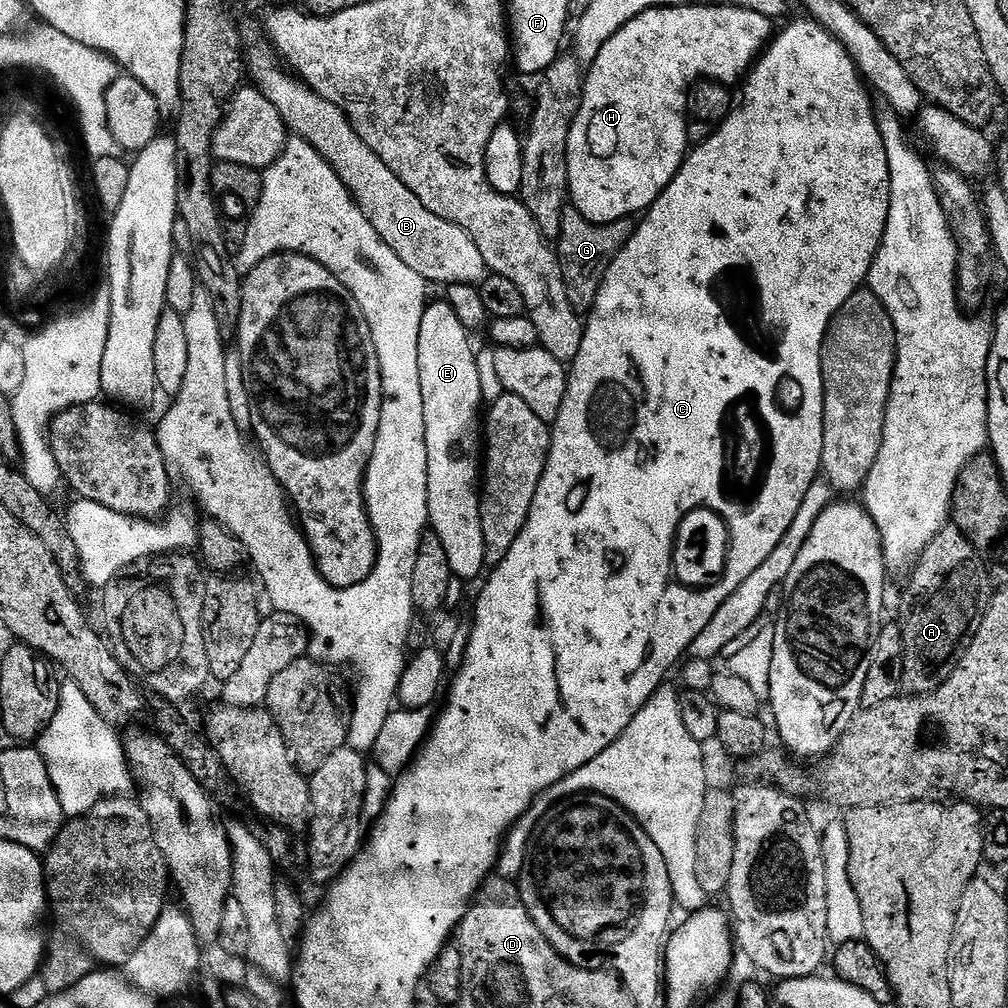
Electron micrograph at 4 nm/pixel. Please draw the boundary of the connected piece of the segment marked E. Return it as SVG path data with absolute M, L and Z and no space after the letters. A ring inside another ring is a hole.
M447 302L435 304L429 303L425 307L422 314L422 326L418 330L418 374L422 382L422 414L426 418L426 466L423 471L428 475L428 481L424 484L422 489L423 495L426 497L426 515L427 523L430 525L431 531L438 538L438 542L442 542L442 547L446 549L446 558L450 562L450 570L453 577L457 581L472 580L480 571L485 571L486 565L484 559L486 558L486 546L482 538L482 518L480 517L480 492L478 491L478 481L482 476L482 387L479 385L478 366L476 365L476 352L472 344L468 341L470 338L469 331L464 329L464 326L458 320L457 314Z

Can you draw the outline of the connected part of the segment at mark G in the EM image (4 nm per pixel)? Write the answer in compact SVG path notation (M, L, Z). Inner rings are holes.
M569 206L564 209L558 237L558 243L560 243L560 248L558 244L558 259L564 285L573 308L591 309L606 270L610 270L614 258L624 249L626 242L630 242L637 227L637 221L632 218L616 220L612 224L591 224L577 208Z

